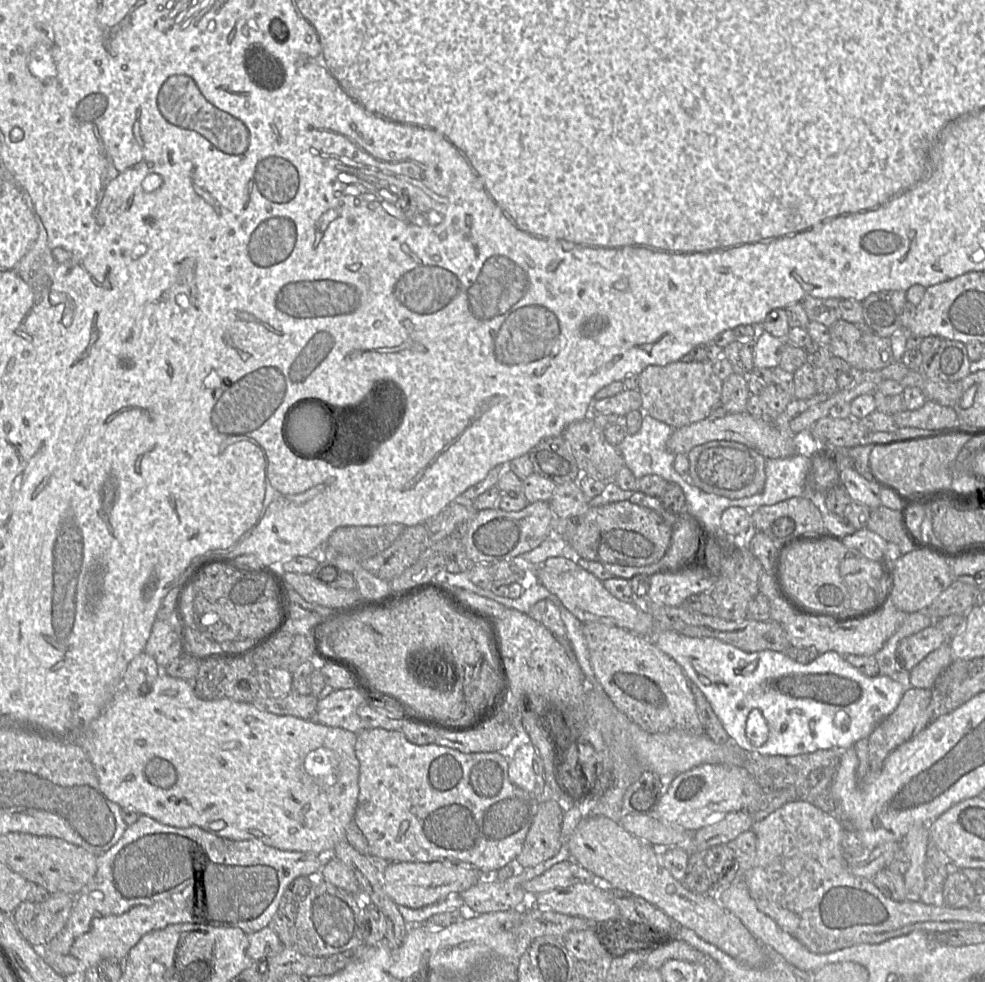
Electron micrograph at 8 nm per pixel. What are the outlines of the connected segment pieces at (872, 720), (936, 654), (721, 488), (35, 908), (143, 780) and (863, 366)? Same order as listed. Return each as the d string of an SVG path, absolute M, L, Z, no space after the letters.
M672 630L662 631L650 640L683 669L710 703L732 743L742 749L770 756L796 756L821 749L845 750L867 738L874 728L898 706L905 689L885 675L868 677L834 651L819 654L808 664L798 663L784 652L762 650L745 652L715 638L689 637Z
M949 640L928 654L910 671L910 684L916 689L930 689L938 676L953 662Z
M731 441L725 447L706 449L698 458L698 476L706 484L713 486L713 492L718 496L730 499L753 496L762 491L766 480L764 469L758 468L754 464L754 452L757 451L735 441Z
M52 893L44 902L20 903L11 914L19 933L34 948L43 948L66 925L74 896Z
M160 673L145 694L134 694L120 688L102 712L81 733L81 747L90 758L102 793L120 807L133 808L158 822L175 827L197 826L214 835L232 840L258 840L265 845L285 850L330 854L335 845L346 840L346 827L353 821L359 795L359 760L355 754L357 734L343 728L330 727L315 720L290 715L277 715L258 709L252 702L231 698L203 700L196 696L189 681Z
M840 319L828 328L832 356L845 360L856 372L880 370L895 362L890 338L878 336L864 323Z

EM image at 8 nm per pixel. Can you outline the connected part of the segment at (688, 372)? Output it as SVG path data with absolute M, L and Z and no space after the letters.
M675 361L653 365L639 374L641 409L645 414L674 429L706 419L714 404L720 401L723 381L714 373L710 362Z

